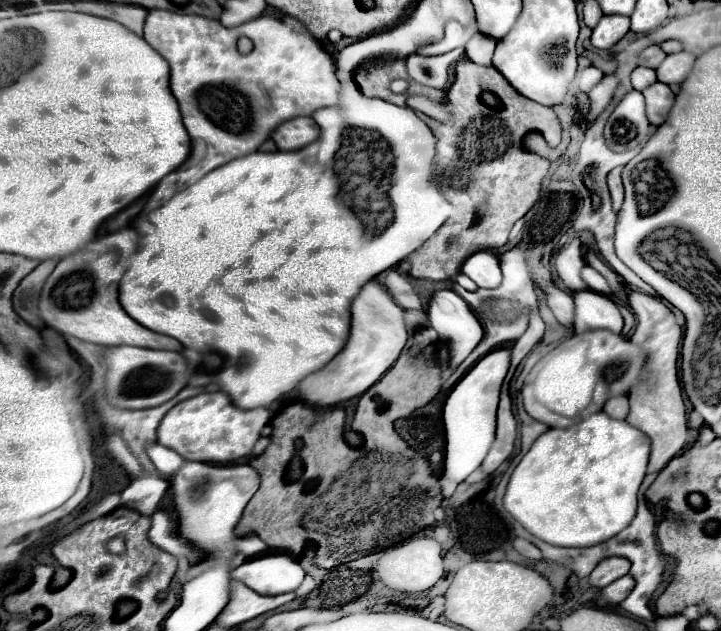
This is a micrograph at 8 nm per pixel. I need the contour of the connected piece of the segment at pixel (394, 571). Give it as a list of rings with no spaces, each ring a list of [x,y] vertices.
[[[415,536],[409,540],[403,540],[381,552],[375,572],[385,586],[389,586],[391,590],[397,590],[397,592],[413,594],[413,592],[429,590],[439,578],[445,576],[441,544],[435,542],[433,538],[415,538]]]

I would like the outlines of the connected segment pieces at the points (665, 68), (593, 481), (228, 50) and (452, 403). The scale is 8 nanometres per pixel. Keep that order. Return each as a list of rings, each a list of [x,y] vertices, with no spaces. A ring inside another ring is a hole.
[[[689,52],[669,54],[659,64],[659,68],[655,70],[657,72],[657,80],[665,82],[665,84],[681,84],[687,78],[687,74],[691,72],[693,64],[695,64],[695,56],[689,54]]]
[[[603,412],[591,414],[571,428],[547,430],[531,444],[529,452],[511,472],[503,506],[527,532],[543,542],[553,546],[573,544],[575,548],[595,546],[619,534],[635,518],[637,490],[647,470],[647,454],[649,442],[645,434],[639,434],[639,430],[627,426],[625,420],[607,418]]]
[[[151,10],[145,22],[145,40],[149,46],[153,46],[167,62],[171,68],[171,92],[175,94],[181,110],[183,110],[183,94],[187,92],[195,92],[199,108],[205,112],[205,116],[219,128],[227,130],[227,132],[237,132],[237,134],[229,134],[229,146],[227,152],[221,146],[221,150],[213,144],[211,148],[205,146],[205,156],[191,168],[181,166],[177,170],[173,170],[171,174],[167,174],[153,190],[147,206],[143,212],[155,210],[159,206],[163,206],[167,200],[171,200],[177,192],[185,190],[187,186],[191,186],[195,180],[203,178],[207,172],[211,172],[215,168],[215,162],[229,162],[231,158],[243,156],[243,154],[251,154],[257,150],[257,146],[261,146],[269,134],[275,130],[275,126],[279,126],[285,120],[297,118],[297,116],[311,116],[315,110],[325,108],[325,106],[335,106],[339,100],[339,90],[341,84],[335,76],[333,70],[333,60],[331,56],[317,44],[317,40],[313,36],[305,36],[303,32],[297,32],[293,28],[289,28],[283,20],[277,20],[273,16],[259,16],[255,20],[249,20],[237,28],[225,28],[219,20],[211,20],[205,16],[195,16],[195,14],[175,14],[169,10]],[[241,36],[247,36],[253,40],[255,48],[249,54],[241,54],[237,50],[237,40]]]
[[[499,348],[479,360],[449,392],[443,404],[443,428],[445,428],[445,454],[441,482],[463,482],[473,470],[479,468],[491,442],[495,440],[495,410],[499,404],[499,392],[503,378],[509,370],[509,350]]]

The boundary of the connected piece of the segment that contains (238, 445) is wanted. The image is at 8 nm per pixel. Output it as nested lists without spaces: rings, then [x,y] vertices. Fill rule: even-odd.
[[[201,392],[175,404],[161,420],[157,428],[157,442],[175,450],[187,460],[207,464],[231,464],[251,454],[253,444],[261,438],[263,426],[271,420],[271,410],[237,408],[223,392]]]

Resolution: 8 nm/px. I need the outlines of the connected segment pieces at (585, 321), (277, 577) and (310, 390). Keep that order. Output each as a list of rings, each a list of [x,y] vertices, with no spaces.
[[[593,290],[585,292],[575,292],[575,332],[587,332],[595,328],[607,328],[615,334],[621,332],[623,328],[623,316],[617,310],[615,302],[609,300],[607,296],[601,296]]]
[[[265,554],[245,560],[241,566],[231,570],[231,578],[241,580],[263,596],[277,596],[295,592],[305,578],[305,570],[289,554]]]
[[[377,280],[365,284],[351,304],[351,332],[347,344],[327,366],[297,384],[297,398],[311,406],[335,406],[349,398],[361,396],[395,364],[405,348],[407,330],[403,314],[405,310],[395,304],[391,294]]]

